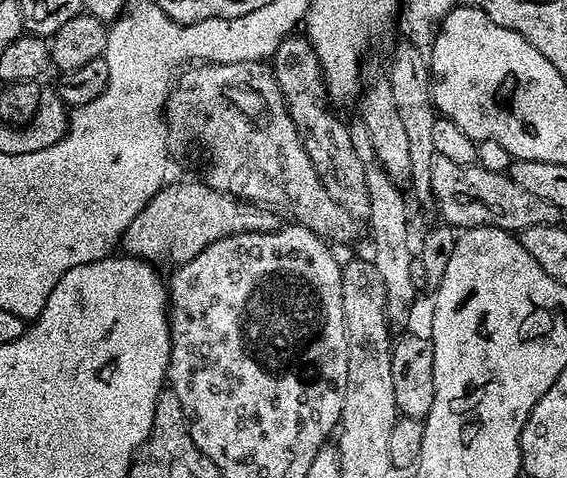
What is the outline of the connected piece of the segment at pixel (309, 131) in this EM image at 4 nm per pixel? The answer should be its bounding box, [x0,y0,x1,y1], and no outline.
[271,34,369,222]

